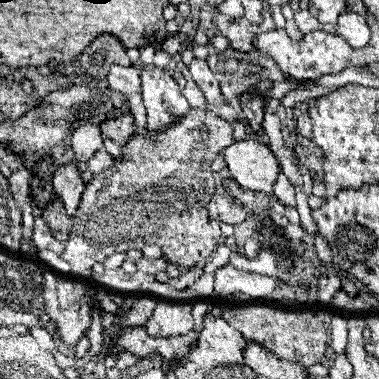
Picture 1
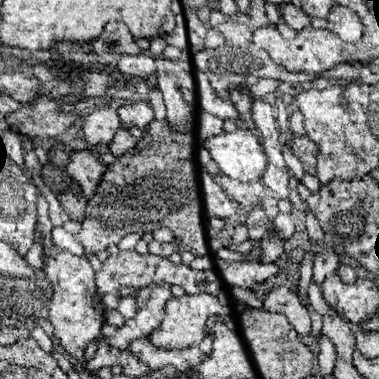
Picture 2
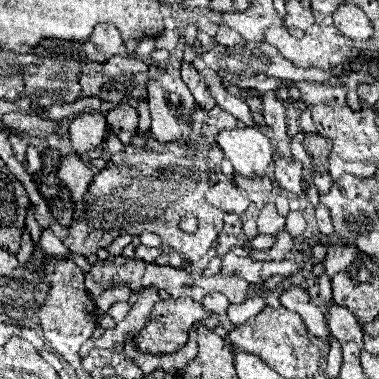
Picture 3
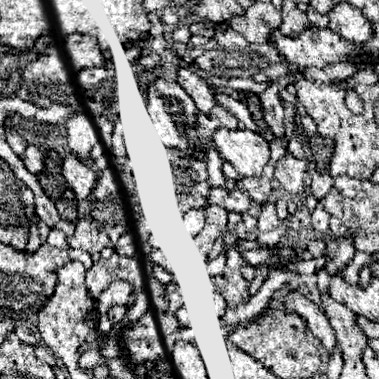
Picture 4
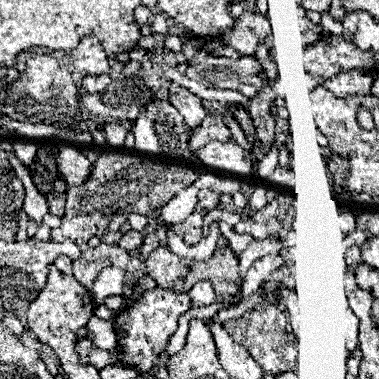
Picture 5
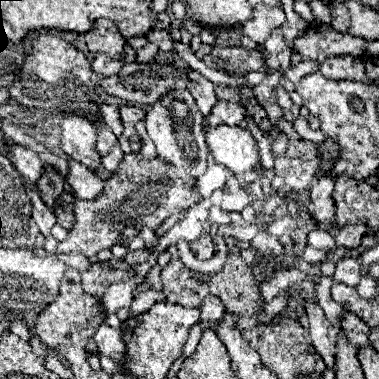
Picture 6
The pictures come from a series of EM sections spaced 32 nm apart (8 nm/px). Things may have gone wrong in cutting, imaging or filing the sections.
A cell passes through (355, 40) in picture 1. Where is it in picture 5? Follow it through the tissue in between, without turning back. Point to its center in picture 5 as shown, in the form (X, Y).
(360, 28)

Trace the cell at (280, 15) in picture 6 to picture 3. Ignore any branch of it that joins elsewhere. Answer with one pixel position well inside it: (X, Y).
(251, 25)

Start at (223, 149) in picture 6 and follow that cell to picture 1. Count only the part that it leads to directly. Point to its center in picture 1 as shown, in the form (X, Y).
(253, 166)

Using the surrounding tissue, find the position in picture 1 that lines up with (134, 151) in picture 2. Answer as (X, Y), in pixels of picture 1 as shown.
(115, 170)

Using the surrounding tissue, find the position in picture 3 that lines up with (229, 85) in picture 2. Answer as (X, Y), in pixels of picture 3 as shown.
(240, 82)

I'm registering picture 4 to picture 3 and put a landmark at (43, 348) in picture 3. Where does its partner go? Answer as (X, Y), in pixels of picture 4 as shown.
(41, 349)

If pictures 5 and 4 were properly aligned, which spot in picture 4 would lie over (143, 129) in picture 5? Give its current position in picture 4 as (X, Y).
(157, 113)

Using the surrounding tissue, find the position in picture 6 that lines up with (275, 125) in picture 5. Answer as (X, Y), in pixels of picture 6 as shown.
(285, 109)

